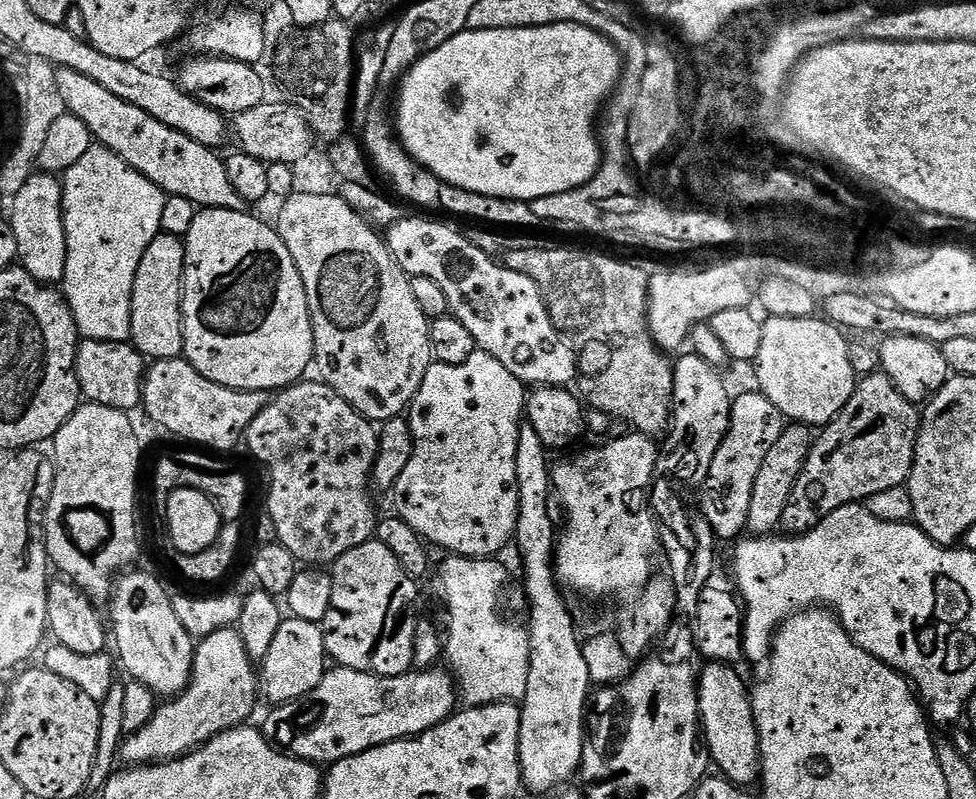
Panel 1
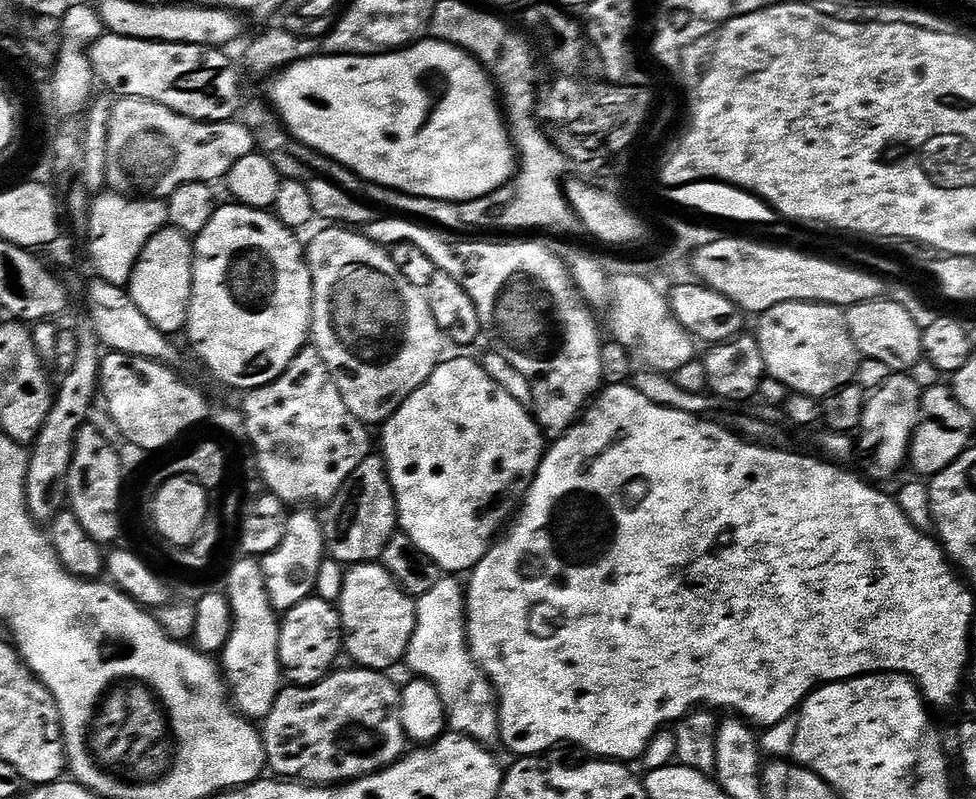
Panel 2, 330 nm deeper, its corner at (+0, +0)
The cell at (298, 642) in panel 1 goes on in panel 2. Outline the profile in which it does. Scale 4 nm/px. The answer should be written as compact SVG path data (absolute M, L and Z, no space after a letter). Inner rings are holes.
M313 594L289 612L283 613L280 620L278 638L278 658L283 679L289 685L301 688L323 680L337 667L336 659L342 656L344 627L340 621L340 610L335 603Z

